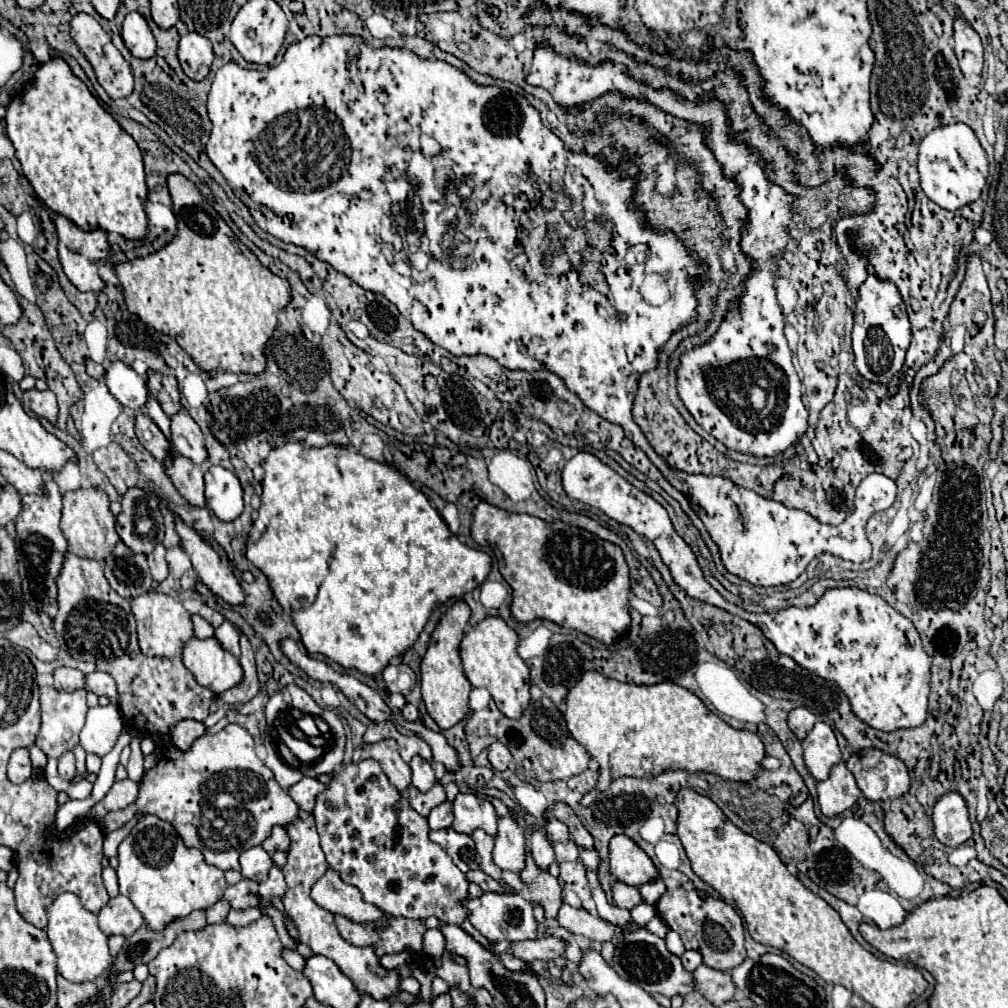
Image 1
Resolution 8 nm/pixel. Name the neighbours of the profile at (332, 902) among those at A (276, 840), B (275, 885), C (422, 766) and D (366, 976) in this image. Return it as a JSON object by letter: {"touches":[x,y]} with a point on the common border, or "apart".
{"A":"apart","B":"apart","C":"apart","D":{"touches":[314,900]}}

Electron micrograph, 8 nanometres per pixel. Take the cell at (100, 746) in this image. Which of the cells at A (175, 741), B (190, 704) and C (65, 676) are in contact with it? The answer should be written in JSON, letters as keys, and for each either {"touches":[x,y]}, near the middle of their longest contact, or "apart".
{"A":"apart","B":{"touches":[122,717]},"C":"apart"}

